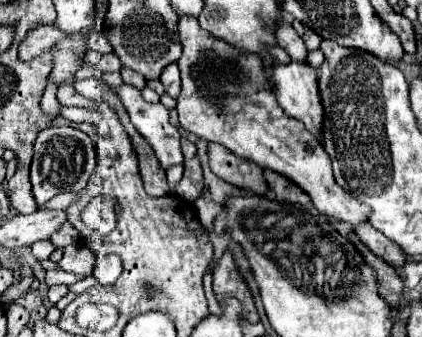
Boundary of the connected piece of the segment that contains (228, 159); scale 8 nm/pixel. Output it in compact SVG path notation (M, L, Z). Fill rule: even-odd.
M210 143L210 169L230 185L236 185L238 189L252 191L254 195L266 195L268 185L264 179L262 167L254 165L252 161L244 161L230 153L226 147L218 143Z

